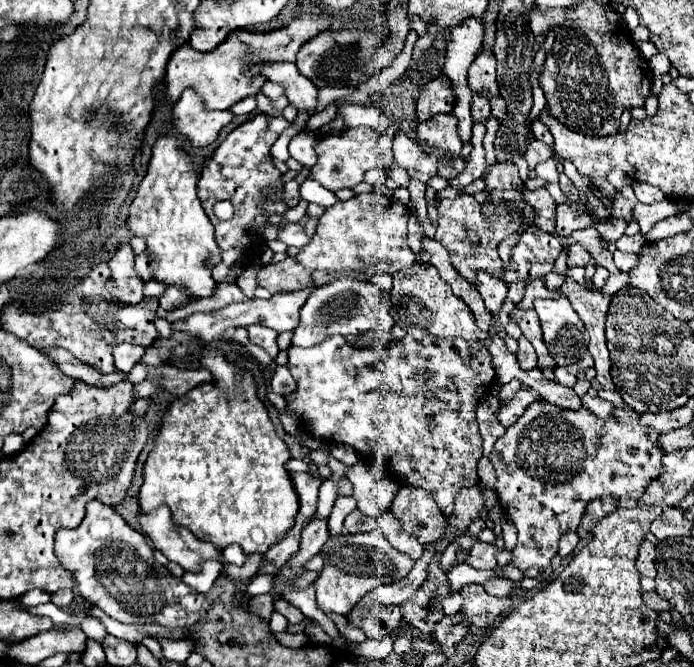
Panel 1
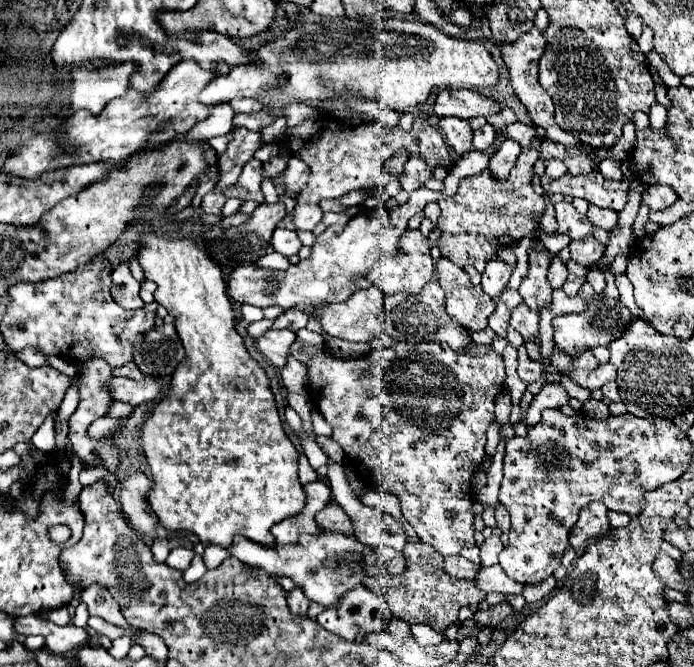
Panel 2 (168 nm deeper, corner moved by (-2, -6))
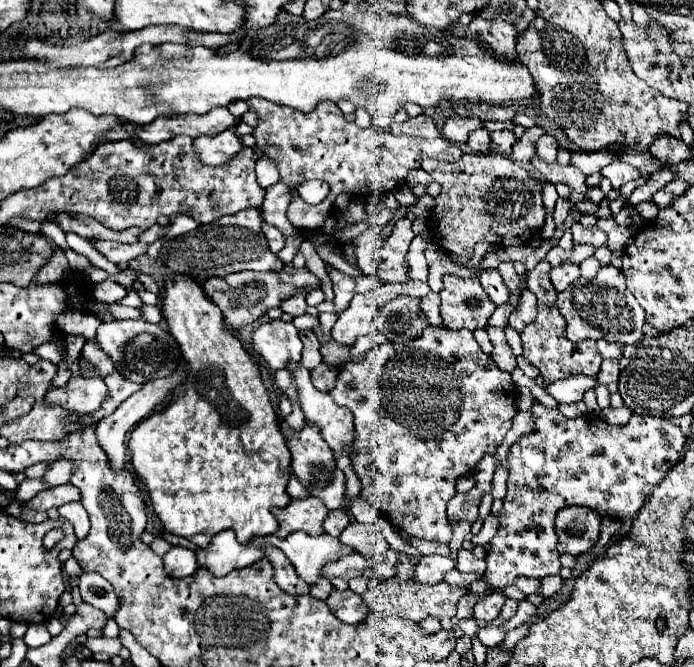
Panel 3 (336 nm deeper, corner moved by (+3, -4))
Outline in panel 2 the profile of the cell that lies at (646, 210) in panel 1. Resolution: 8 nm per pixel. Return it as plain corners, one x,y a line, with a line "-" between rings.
562,200
554,208
556,208
556,220
558,220
558,234
564,232
572,240
586,238
592,234
592,223
586,216
578,214
570,202

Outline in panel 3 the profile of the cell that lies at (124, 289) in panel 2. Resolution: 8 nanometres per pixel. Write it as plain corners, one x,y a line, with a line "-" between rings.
107,278
107,280
103,280
103,282
99,282
99,284
93,286
93,298
101,300
101,302
115,304
123,296
127,296
127,288
121,286
119,282
115,282
113,278

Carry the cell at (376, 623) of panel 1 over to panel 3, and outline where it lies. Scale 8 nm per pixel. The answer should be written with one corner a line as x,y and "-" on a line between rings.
333,588
333,592
329,594
329,598
325,600
329,610
345,624
359,624
369,616
369,606
363,600
363,596
355,594
353,590
337,590

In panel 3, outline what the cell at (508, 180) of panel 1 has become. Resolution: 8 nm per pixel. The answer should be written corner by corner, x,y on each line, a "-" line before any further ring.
505,130
505,132
493,132
491,134
491,152
497,154
511,154
515,144
515,134

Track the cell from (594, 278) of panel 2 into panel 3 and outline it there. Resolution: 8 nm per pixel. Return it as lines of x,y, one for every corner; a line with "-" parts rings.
591,256
591,258
583,260
583,262
579,264
579,268
581,268
581,276
583,276
583,278
587,278
587,280
591,280
593,276
597,276
597,272
599,272
601,264

